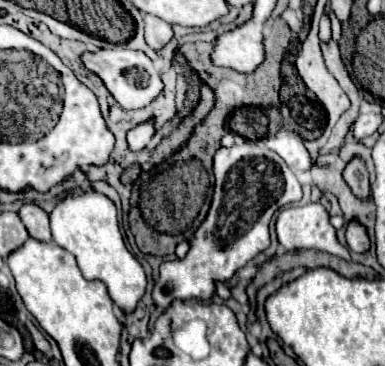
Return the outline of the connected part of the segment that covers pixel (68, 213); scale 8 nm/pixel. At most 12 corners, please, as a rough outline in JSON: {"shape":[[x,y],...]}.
{"shape":[[94,190],[52,210],[54,242],[126,314],[146,290],[112,200]]}

